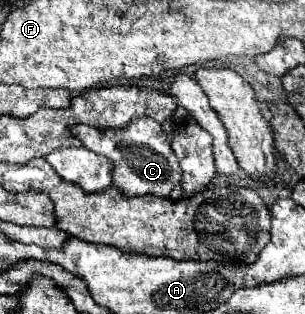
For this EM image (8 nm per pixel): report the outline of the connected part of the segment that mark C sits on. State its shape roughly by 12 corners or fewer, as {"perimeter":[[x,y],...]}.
{"perimeter":[[160,122],[74,126],[126,196],[168,198],[182,168]]}

